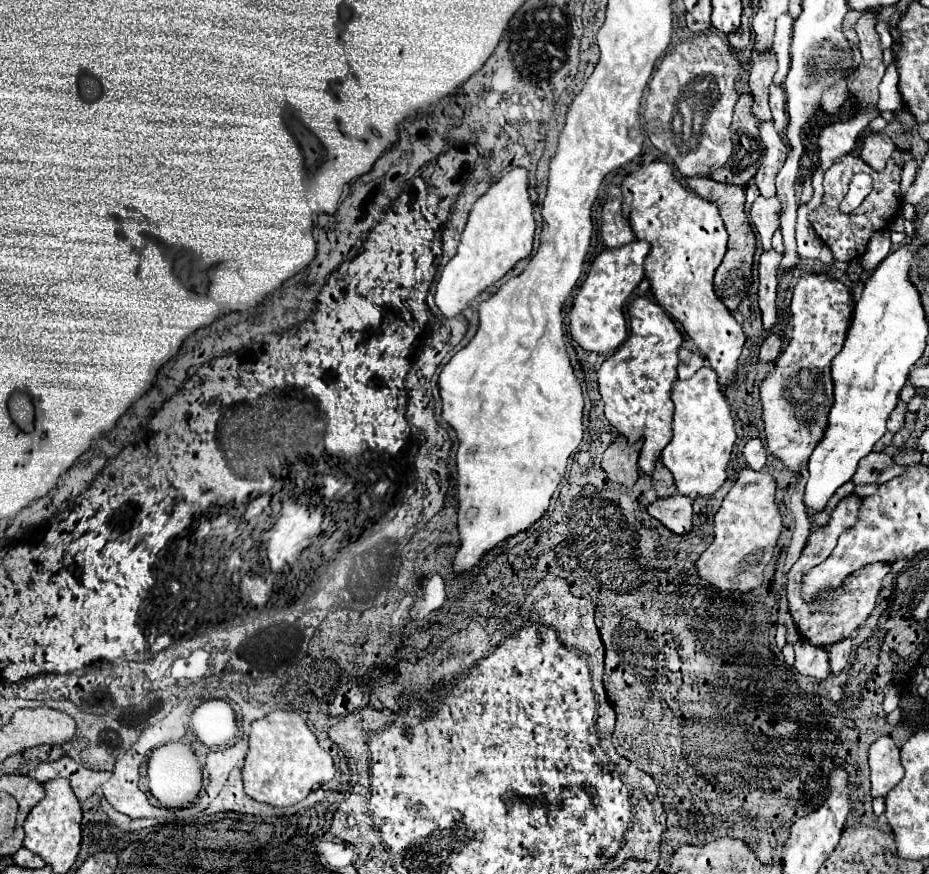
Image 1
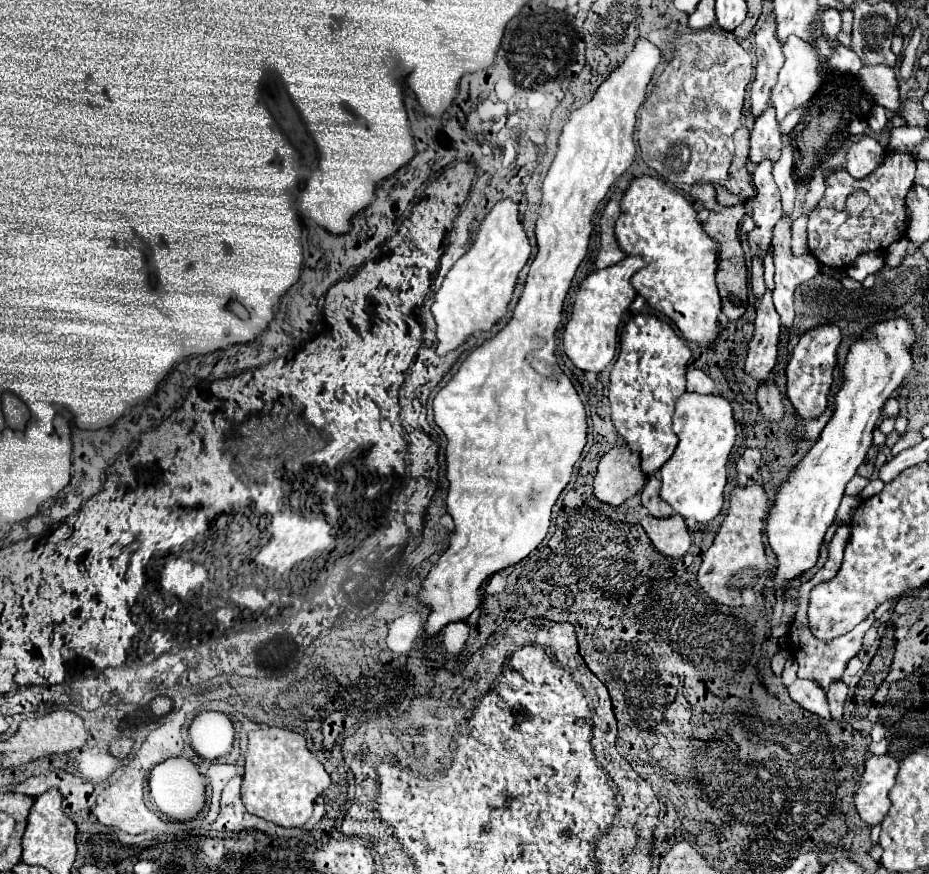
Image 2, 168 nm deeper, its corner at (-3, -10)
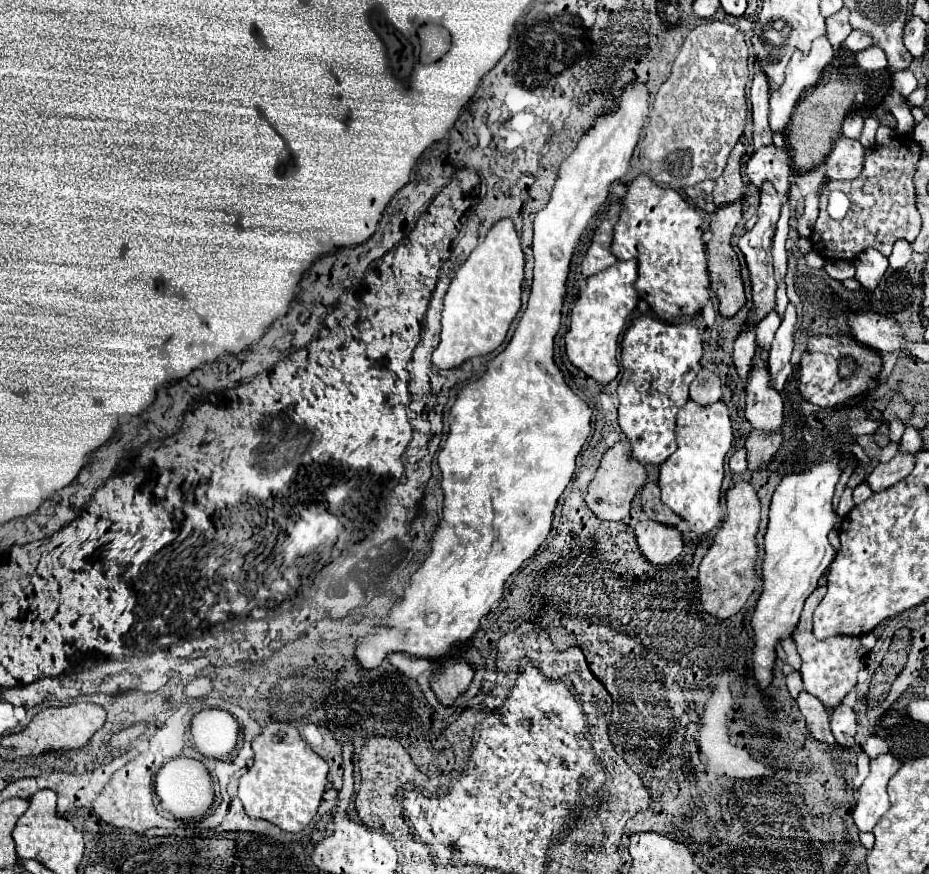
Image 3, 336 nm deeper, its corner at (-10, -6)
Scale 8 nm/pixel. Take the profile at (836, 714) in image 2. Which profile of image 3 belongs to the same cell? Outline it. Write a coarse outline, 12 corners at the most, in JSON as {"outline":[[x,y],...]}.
{"outline":[[839,704],[831,730],[841,746],[855,744],[855,712]]}

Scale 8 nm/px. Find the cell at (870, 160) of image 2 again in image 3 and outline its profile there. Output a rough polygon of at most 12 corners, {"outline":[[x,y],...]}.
{"outline":[[841,136],[825,158],[827,178],[853,180],[867,152],[859,140]]}

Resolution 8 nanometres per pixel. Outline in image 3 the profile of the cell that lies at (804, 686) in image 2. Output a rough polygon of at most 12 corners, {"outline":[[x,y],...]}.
{"outline":[[799,692],[797,706],[811,736],[829,746],[835,736],[829,728],[829,710],[823,702]]}

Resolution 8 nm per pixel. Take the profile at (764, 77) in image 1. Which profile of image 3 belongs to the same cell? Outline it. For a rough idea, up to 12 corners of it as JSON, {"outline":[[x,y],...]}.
{"outline":[[759,148],[747,162],[757,188],[771,180],[779,194],[791,186],[787,148]]}

